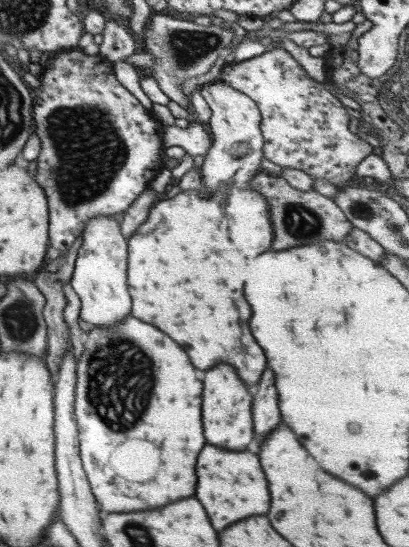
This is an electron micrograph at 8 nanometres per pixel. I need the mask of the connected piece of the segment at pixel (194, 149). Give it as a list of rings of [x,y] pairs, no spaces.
[[[197,117],[182,130],[170,130],[162,133],[161,147],[169,148],[172,146],[184,149],[190,156],[206,154],[210,148],[211,139],[206,130],[206,125],[198,121]]]

